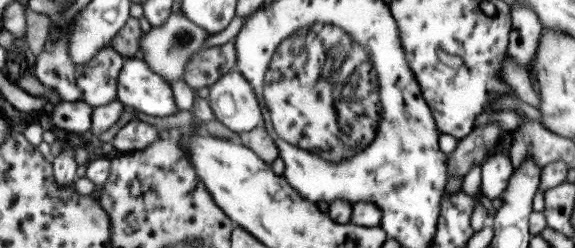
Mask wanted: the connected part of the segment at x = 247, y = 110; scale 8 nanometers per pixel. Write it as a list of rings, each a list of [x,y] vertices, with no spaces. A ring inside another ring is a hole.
[[[232,69],[209,87],[207,97],[214,122],[240,134],[262,126],[262,111],[254,88],[238,71]]]

